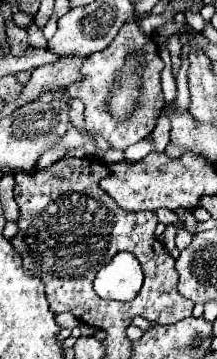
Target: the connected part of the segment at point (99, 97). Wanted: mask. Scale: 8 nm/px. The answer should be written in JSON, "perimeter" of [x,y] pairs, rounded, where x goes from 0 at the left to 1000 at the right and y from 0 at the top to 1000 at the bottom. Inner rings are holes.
{"perimeter":[[[622,56],[567,67],[567,78],[548,84],[539,106],[465,145],[438,145],[419,156],[392,162],[382,184],[373,184],[373,223],[336,228],[327,240],[300,245],[300,262],[309,273],[364,273],[382,290],[392,290],[392,357],[401,357],[401,373],[419,384],[438,379],[465,379],[484,384],[512,412],[530,418],[576,418],[594,412],[604,401],[677,384],[705,357],[714,357],[714,334],[733,323],[733,306],[751,301],[751,256],[742,256],[742,195],[751,195],[751,167],[733,162],[724,150],[724,128],[705,123],[705,100],[659,89],[641,78],[641,67]],[[613,139],[641,139],[641,145],[668,145],[668,201],[659,201],[659,217],[668,217],[668,262],[650,267],[650,290],[631,295],[622,318],[594,329],[594,340],[539,340],[530,329],[512,329],[484,306],[484,279],[493,279],[493,262],[502,262],[502,245],[521,234],[521,217],[539,206],[539,195],[567,184],[567,167],[585,156],[585,145],[613,145]]]}

